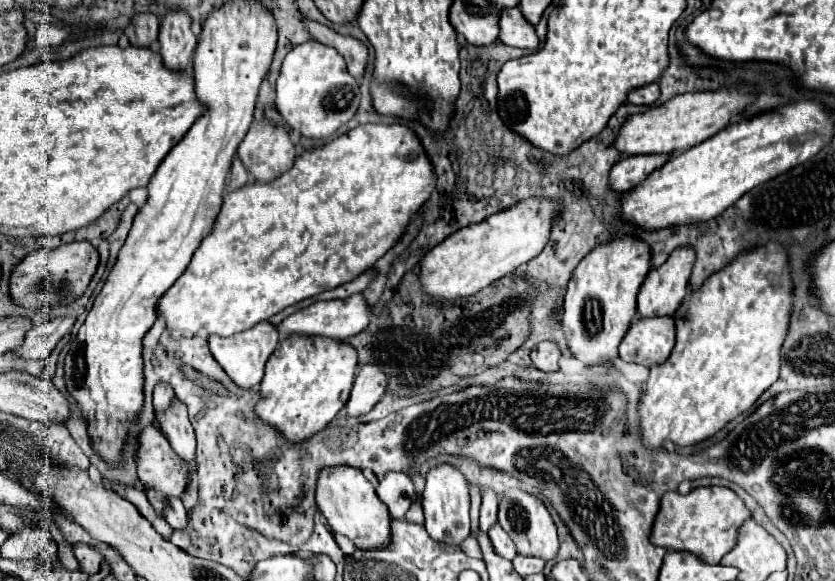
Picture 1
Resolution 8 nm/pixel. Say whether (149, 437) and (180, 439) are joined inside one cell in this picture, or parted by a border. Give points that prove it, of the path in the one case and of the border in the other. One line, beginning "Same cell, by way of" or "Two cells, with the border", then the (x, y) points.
Two cells, with the border (155, 423), (167, 438), (175, 453), (189, 464), (190, 482)

